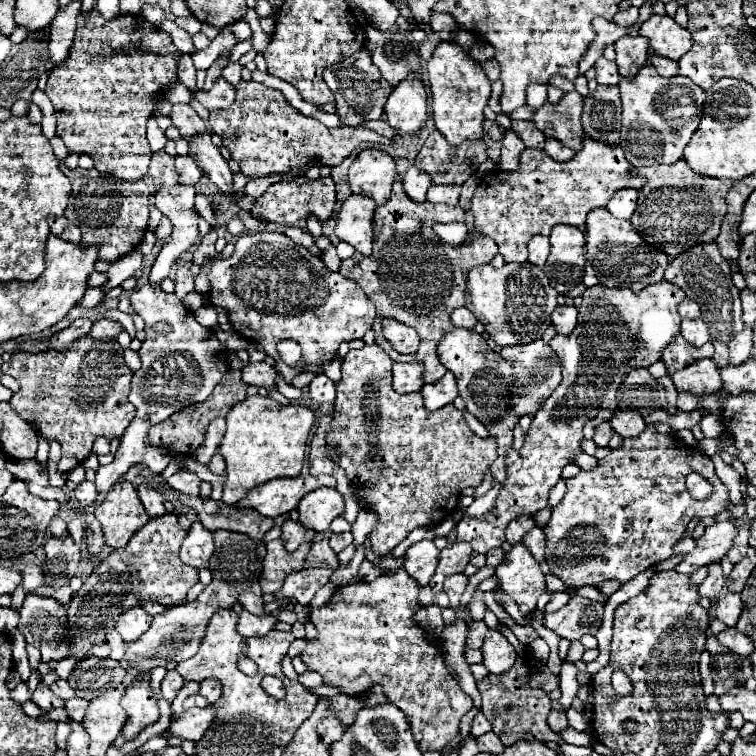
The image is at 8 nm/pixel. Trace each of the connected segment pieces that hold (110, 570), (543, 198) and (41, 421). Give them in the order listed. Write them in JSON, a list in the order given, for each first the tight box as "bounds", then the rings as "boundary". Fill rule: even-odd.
[{"bounds":[58,514,198,679],"boundary":[[[164,514],[158,519],[152,519],[148,521],[144,527],[140,527],[136,531],[136,535],[132,535],[132,539],[128,541],[128,545],[124,549],[114,549],[106,559],[102,559],[96,569],[92,571],[92,575],[86,579],[86,583],[74,593],[70,605],[68,605],[68,615],[66,615],[66,623],[68,623],[68,635],[72,639],[72,651],[76,651],[76,655],[72,655],[72,659],[62,659],[58,663],[62,663],[66,667],[66,677],[60,677],[60,679],[68,679],[74,671],[74,667],[88,655],[88,651],[94,647],[94,645],[100,645],[100,643],[106,643],[106,631],[108,629],[114,629],[118,617],[122,613],[126,613],[128,609],[132,607],[138,607],[142,601],[156,601],[156,603],[162,603],[166,607],[170,605],[176,605],[176,603],[182,603],[186,601],[186,593],[188,589],[198,583],[198,573],[194,567],[190,565],[184,565],[178,557],[178,551],[180,551],[180,545],[182,545],[182,539],[184,539],[186,531],[180,529],[178,525],[178,518],[174,514]]]},{"bounds":[472,137,644,261],"boundary":[[[586,137],[584,147],[566,163],[558,163],[550,159],[540,149],[526,149],[520,157],[520,167],[516,171],[492,171],[480,179],[480,185],[476,187],[476,193],[472,197],[472,213],[474,213],[474,227],[478,233],[494,239],[494,243],[500,249],[500,255],[504,261],[526,261],[528,251],[526,243],[532,235],[550,235],[550,229],[558,223],[584,227],[588,211],[596,207],[606,207],[610,197],[618,189],[640,189],[644,185],[644,179],[636,179],[630,175],[630,163],[624,159],[624,151],[620,145],[608,145],[600,143],[592,137]]]},{"bounds":[2,335,134,473],"boundary":[[[84,335],[76,339],[70,349],[38,353],[18,351],[2,365],[2,373],[12,375],[20,383],[20,391],[10,399],[14,411],[24,415],[28,423],[36,421],[48,441],[60,441],[62,459],[58,469],[62,473],[78,467],[90,455],[100,435],[122,437],[134,419],[134,407],[128,401],[132,371],[124,361],[124,351],[112,351],[114,347],[116,341],[110,343]]]}]

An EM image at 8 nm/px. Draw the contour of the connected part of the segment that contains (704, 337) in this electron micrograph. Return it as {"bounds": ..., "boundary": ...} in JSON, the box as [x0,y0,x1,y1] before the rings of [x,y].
{"bounds":[682,319,710,347],"boundary":[[[684,319],[682,321],[682,331],[684,339],[692,345],[692,347],[702,347],[704,343],[710,341],[710,333],[708,333],[708,327],[702,319],[694,319],[694,321],[688,321]]]}

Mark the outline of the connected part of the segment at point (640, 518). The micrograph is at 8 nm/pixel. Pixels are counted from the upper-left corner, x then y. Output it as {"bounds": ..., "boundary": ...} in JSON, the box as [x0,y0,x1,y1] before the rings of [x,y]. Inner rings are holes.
{"bounds":[544,425,728,587],"boundary":[[[648,425],[638,437],[624,439],[622,447],[600,459],[596,469],[582,471],[576,477],[566,479],[566,495],[556,507],[552,507],[552,517],[544,525],[546,563],[552,575],[562,579],[568,587],[598,585],[606,579],[618,579],[620,583],[626,583],[648,567],[666,561],[674,553],[676,541],[682,537],[686,525],[694,517],[714,517],[728,505],[728,489],[716,477],[712,459],[702,451],[684,445],[680,439],[654,433],[654,427]],[[692,471],[698,471],[714,485],[714,493],[710,499],[696,501],[686,491],[684,479]]]}

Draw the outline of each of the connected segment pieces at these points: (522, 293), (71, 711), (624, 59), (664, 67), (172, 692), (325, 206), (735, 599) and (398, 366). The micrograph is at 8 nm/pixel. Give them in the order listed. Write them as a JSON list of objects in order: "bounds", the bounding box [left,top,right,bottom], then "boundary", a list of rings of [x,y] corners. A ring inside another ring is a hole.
[{"bounds":[466,261,558,347],"boundary":[[[528,261],[506,263],[502,269],[494,269],[492,265],[480,265],[468,273],[468,281],[466,281],[466,309],[470,309],[476,315],[476,319],[486,325],[486,331],[500,347],[526,345],[540,339],[542,333],[550,327],[550,315],[556,307],[556,297],[558,293],[550,287],[550,281],[544,275],[544,271]]]},{"bounds":[66,697,88,723],"boundary":[[[78,697],[70,699],[70,701],[66,703],[66,709],[68,709],[68,715],[70,715],[70,719],[72,719],[72,721],[78,721],[78,723],[82,723],[82,717],[84,717],[86,705],[88,705],[88,701],[86,701],[86,699],[78,699]]]},{"bounds":[616,35,648,77],"boundary":[[[624,35],[620,37],[616,43],[616,65],[622,77],[634,77],[638,73],[638,69],[642,65],[646,65],[648,61],[648,39],[644,39],[642,35]]]},{"bounds":[650,57,678,77],"boundary":[[[652,57],[650,63],[656,67],[656,71],[658,71],[662,77],[674,77],[674,75],[678,75],[678,63],[672,61],[672,59]]]},{"bounds":[162,669,184,703],"boundary":[[[172,669],[166,673],[166,677],[162,681],[162,695],[172,703],[174,697],[178,695],[178,691],[182,689],[182,685],[184,685],[184,677]]]},{"bounds":[250,175,336,227],"boundary":[[[330,175],[320,177],[318,181],[310,181],[306,177],[296,177],[292,181],[272,183],[268,187],[268,191],[254,201],[250,213],[252,213],[252,217],[266,221],[266,223],[296,227],[298,223],[306,221],[306,217],[310,217],[310,215],[316,215],[320,223],[326,223],[334,213],[334,205],[336,205],[336,185]],[[296,181],[298,181],[298,185],[296,185]]]},{"bounds":[714,593,742,627],"boundary":[[[726,593],[722,599],[718,599],[714,603],[714,615],[716,619],[724,621],[728,627],[734,627],[740,613],[742,613],[742,601],[740,601],[740,593]]]},{"bounds":[392,363,422,393],"boundary":[[[394,363],[392,387],[398,393],[410,393],[422,389],[422,365],[418,363]]]}]

